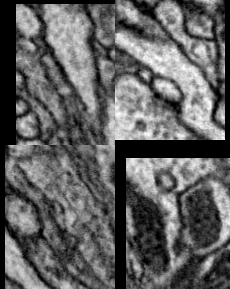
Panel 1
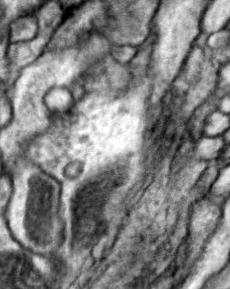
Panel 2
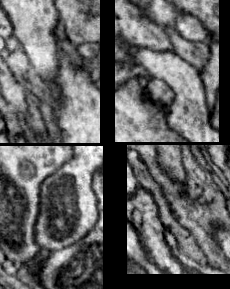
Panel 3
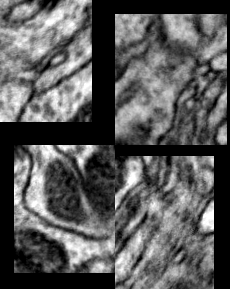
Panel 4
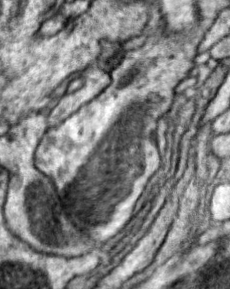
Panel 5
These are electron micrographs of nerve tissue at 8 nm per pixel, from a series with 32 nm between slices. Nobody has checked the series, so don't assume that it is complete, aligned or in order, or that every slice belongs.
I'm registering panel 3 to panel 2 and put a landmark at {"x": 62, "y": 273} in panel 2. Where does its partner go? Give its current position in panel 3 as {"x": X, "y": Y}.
{"x": 37, "y": 271}

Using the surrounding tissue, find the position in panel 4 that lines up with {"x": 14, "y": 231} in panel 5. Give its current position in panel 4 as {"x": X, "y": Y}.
{"x": 32, "y": 208}

